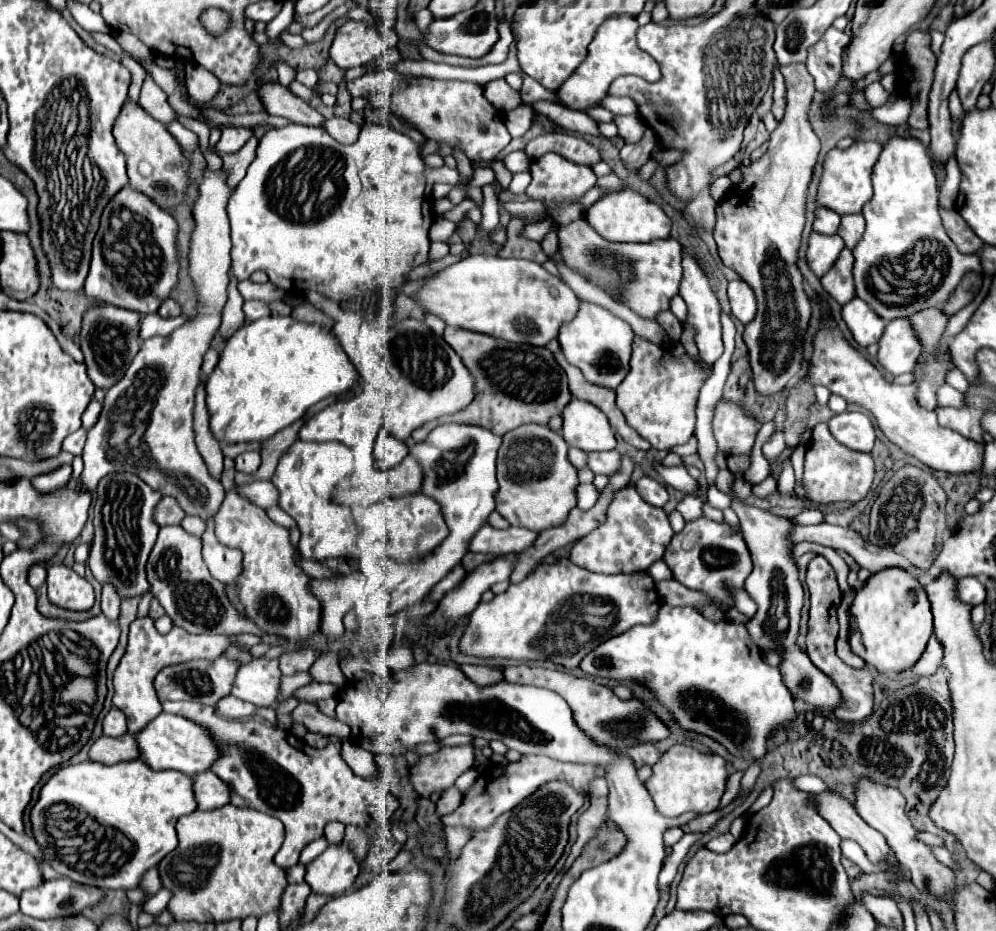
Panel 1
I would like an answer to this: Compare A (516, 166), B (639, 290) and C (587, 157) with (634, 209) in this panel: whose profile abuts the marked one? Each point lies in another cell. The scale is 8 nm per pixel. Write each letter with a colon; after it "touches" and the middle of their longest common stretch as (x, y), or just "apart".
A: apart
B: touches (620, 242)
C: apart

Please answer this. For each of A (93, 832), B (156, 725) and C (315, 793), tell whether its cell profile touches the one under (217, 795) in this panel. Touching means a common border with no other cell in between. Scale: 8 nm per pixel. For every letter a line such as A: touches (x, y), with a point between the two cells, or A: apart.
A: touches (192, 792)
B: touches (201, 773)
C: touches (220, 779)

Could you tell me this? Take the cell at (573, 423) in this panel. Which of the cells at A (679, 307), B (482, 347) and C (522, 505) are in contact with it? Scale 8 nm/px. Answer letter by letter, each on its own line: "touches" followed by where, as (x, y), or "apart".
A: apart
B: touches (566, 405)
C: touches (564, 440)

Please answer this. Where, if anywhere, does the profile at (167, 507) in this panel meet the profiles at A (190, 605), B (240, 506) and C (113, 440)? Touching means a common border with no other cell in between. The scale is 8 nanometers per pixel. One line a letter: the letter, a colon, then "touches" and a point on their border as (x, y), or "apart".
A: touches (169, 525)
B: apart
C: touches (176, 501)

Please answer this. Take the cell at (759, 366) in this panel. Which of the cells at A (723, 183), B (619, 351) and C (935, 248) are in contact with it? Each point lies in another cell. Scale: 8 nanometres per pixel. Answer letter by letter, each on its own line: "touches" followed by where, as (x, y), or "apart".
A: touches (725, 193)
B: apart
C: apart

